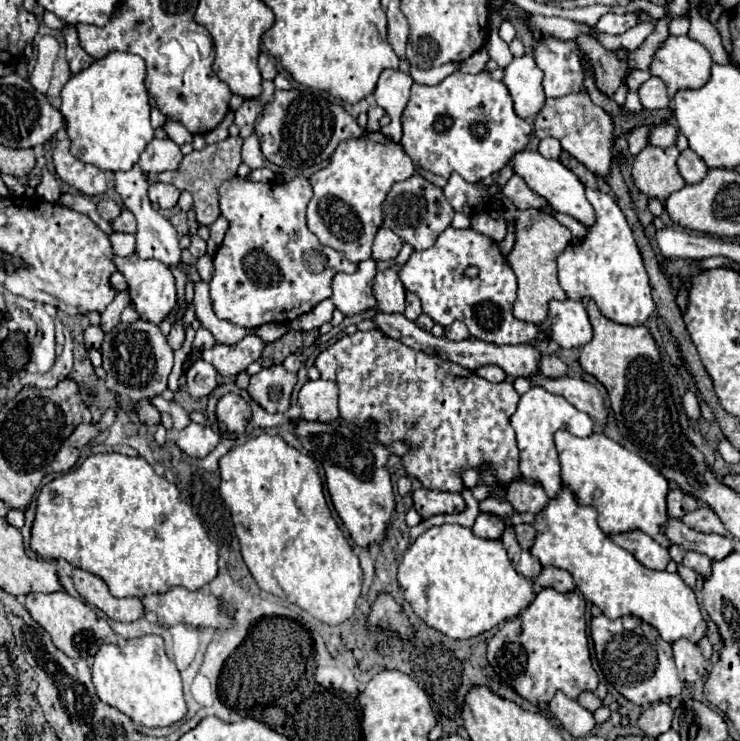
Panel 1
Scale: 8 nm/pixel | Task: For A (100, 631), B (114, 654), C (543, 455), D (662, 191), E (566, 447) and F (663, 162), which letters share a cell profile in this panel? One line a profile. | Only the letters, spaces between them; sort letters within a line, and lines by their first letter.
A
B
C
D F
E

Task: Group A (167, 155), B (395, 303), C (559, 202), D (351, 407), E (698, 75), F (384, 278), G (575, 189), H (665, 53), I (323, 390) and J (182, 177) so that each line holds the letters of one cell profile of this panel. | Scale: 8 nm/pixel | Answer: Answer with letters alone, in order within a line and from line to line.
A
B F
C G
D
E H
I
J

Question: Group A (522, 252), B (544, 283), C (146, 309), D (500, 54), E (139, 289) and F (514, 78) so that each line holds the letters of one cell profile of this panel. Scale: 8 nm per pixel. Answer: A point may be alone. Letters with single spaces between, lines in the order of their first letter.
A B
C E
D
F

